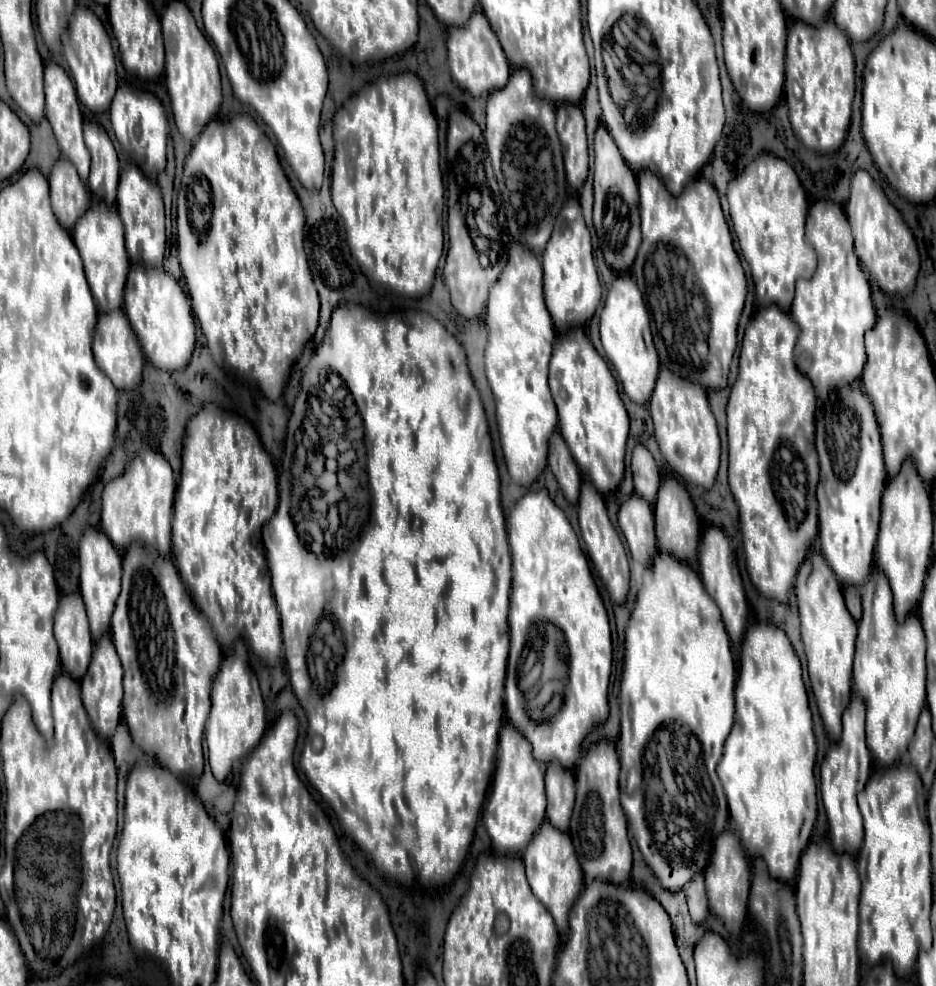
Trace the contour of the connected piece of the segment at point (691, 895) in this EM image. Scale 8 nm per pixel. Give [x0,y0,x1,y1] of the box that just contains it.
[683,871,709,923]

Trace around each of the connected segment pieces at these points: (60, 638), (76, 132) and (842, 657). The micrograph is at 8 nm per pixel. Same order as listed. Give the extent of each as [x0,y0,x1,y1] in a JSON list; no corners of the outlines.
[[55,591,93,679],[45,61,91,183],[793,551,857,739]]

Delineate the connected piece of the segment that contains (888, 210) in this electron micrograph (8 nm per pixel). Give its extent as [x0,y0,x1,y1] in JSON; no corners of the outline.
[845,169,919,295]

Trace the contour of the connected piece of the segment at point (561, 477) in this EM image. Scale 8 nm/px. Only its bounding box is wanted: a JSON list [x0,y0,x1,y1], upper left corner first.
[549,429,581,503]

